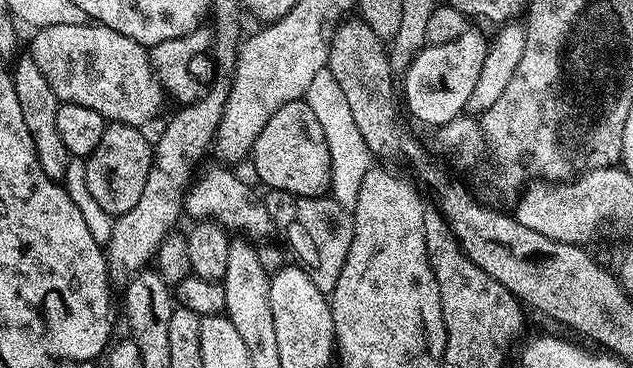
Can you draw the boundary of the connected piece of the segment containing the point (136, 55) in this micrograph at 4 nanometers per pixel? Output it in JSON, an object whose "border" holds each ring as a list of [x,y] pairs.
{"border":[[[94,22],[49,26],[38,29],[34,35],[29,54],[62,103],[86,106],[89,110],[97,110],[104,121],[142,129],[162,114],[165,93],[151,65],[150,51],[141,42],[133,42],[133,38],[125,38],[125,34],[117,34],[117,30],[109,30],[109,26]]]}

